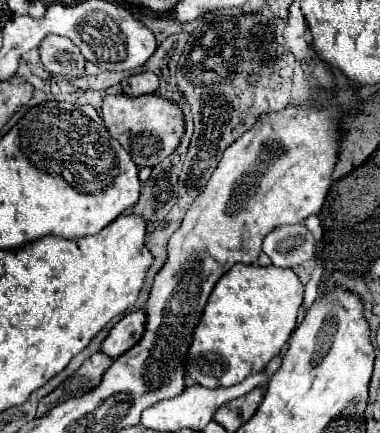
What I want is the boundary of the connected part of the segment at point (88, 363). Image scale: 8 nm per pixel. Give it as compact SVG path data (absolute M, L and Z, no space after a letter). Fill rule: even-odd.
M94 353L90 359L86 359L82 363L82 367L72 375L68 377L62 387L54 389L52 393L48 393L42 401L40 401L40 407L38 407L38 417L42 413L46 413L48 409L52 409L52 405L58 405L58 403L64 403L66 399L72 399L72 397L82 397L86 391L90 391L92 387L98 385L102 373L110 367L112 359L108 359L106 355L102 353Z

